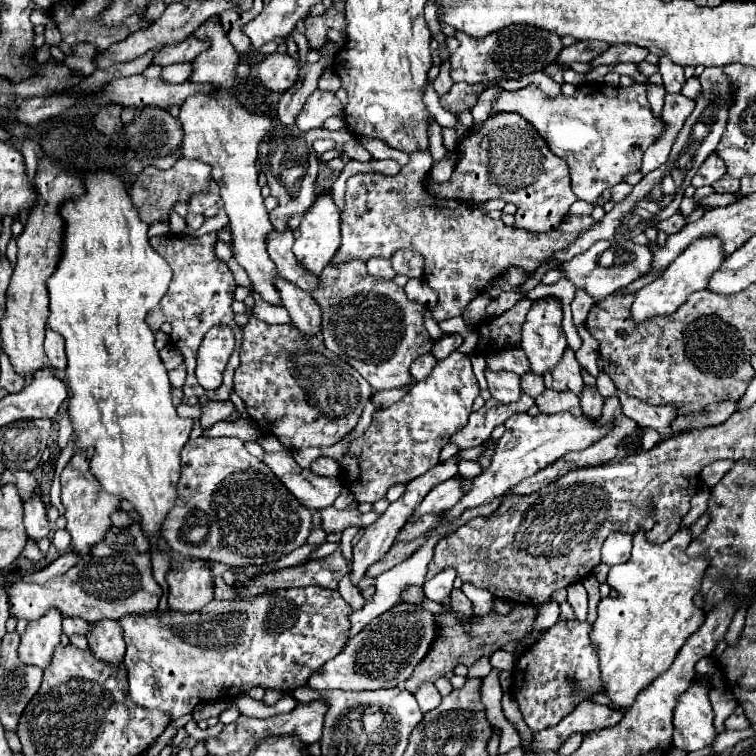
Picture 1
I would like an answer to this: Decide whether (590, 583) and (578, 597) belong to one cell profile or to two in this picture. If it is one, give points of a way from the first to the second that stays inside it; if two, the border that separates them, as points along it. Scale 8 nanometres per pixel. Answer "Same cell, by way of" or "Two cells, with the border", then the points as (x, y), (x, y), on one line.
Two cells, with the border (581, 582), (583, 584), (583, 587), (585, 587), (587, 593), (589, 594), (589, 613), (587, 615), (587, 620)

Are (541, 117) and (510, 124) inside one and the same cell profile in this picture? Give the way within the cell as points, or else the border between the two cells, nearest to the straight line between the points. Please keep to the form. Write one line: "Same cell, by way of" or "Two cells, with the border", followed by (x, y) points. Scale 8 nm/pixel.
Two cells, with the border (490, 116), (497, 116), (501, 113), (516, 113), (518, 116), (523, 117), (541, 137), (545, 138), (548, 148), (557, 157), (565, 160), (568, 165)

